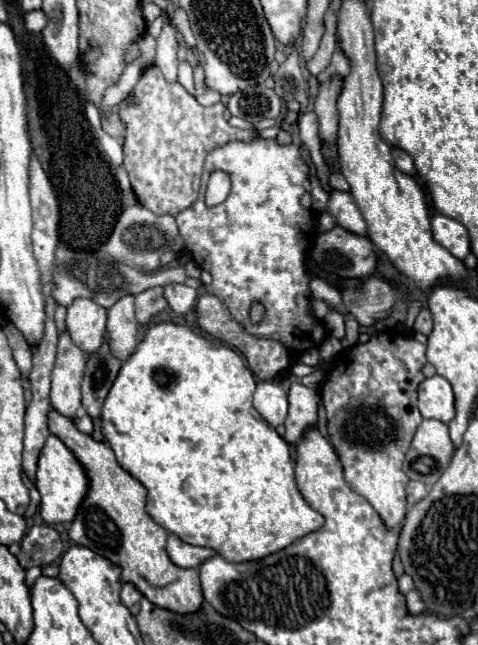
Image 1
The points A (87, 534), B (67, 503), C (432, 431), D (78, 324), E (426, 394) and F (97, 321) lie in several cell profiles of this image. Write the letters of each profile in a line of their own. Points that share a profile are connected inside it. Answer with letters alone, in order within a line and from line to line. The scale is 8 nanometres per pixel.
A
B
C
D F
E

